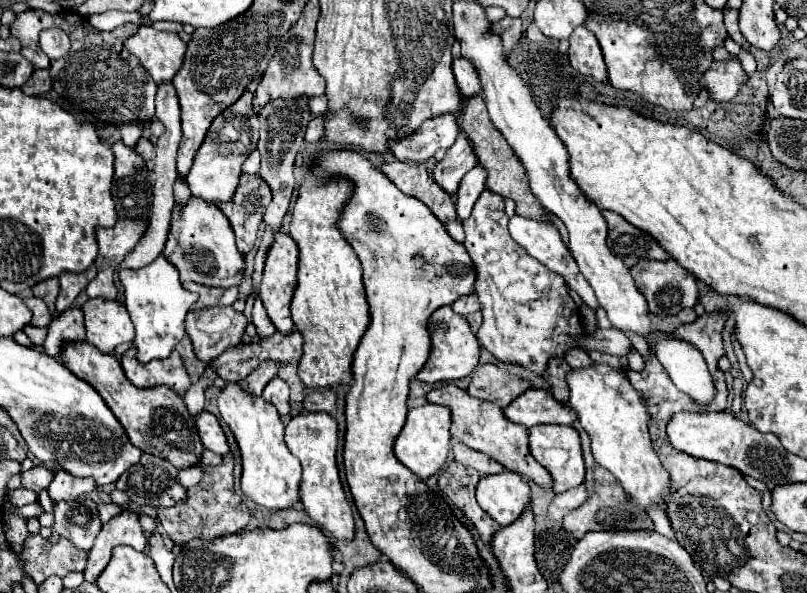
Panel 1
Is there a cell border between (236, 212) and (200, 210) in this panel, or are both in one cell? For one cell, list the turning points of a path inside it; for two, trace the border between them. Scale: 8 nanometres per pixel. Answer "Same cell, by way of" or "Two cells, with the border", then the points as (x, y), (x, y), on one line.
Two cells, with the border (217, 204), (217, 207), (229, 220), (236, 237), (239, 253), (244, 256)

